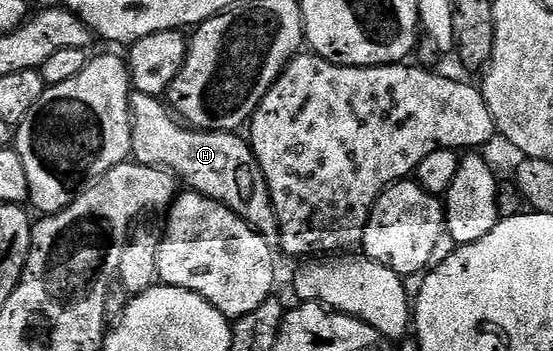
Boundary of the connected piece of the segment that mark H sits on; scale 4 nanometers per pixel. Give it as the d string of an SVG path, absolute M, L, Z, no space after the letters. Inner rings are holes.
M132 93L131 158L143 166L170 170L176 179L184 178L192 191L229 208L264 238L278 239L279 225L265 176L248 139L239 136L226 130L194 129L180 121L156 95Z

